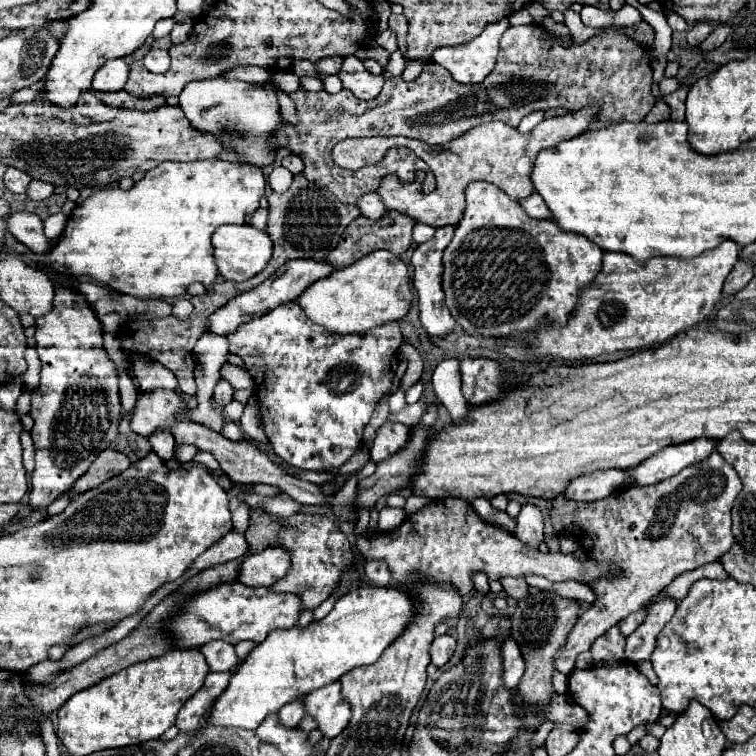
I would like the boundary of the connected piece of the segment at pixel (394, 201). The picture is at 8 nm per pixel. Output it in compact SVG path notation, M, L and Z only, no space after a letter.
M582 108L574 114L566 114L562 118L548 118L540 122L534 132L520 134L516 128L504 124L504 122L488 122L482 126L476 126L470 130L470 134L462 134L454 140L450 140L450 150L414 150L418 158L422 158L428 168L432 170L436 178L436 190L430 194L420 194L420 190L414 184L400 184L394 176L384 176L380 180L380 186L376 188L376 194L380 194L384 206L388 210L398 210L400 214L406 214L414 222L422 222L428 226L446 226L446 224L458 224L462 212L464 212L464 190L470 182L492 182L500 190L504 190L510 198L520 200L534 192L534 186L530 182L530 174L534 168L534 160L540 150L560 144L562 140L570 140L578 134L582 134L592 116L596 114L594 108Z

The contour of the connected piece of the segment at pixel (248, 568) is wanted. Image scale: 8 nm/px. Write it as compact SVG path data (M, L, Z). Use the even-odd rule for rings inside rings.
M270 546L262 552L244 558L240 566L238 580L246 586L272 586L276 580L284 578L290 570L290 552L282 546Z

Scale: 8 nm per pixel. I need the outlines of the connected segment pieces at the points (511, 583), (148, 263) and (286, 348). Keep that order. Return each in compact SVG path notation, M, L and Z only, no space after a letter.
M504 578L504 580L500 580L500 584L502 584L502 588L504 588L504 592L510 596L510 598L514 598L514 600L522 600L522 598L528 598L528 584L526 584L526 580L524 578Z
M194 160L194 162L162 162L154 170L148 170L142 180L138 180L130 190L120 190L120 188L104 188L94 194L90 194L80 206L74 208L70 214L64 232L60 234L60 240L56 248L50 250L50 268L56 272L68 270L70 274L86 274L94 278L96 282L102 282L104 286L110 286L116 292L130 294L136 298L178 298L186 294L186 288L192 282L202 282L206 288L212 286L214 278L218 276L216 262L214 262L214 252L212 252L212 234L216 228L224 224L248 224L252 214L258 210L258 202L264 196L266 188L266 178L262 174L262 168L250 166L250 164L234 164L234 162L224 162L224 160Z
M296 302L282 304L264 316L252 318L228 334L230 352L244 360L244 368L254 380L254 396L260 406L262 428L274 452L288 464L302 470L330 470L342 466L362 444L362 430L368 424L376 402L390 390L396 366L402 332L398 322L388 322L364 336L330 334L322 326L310 322Z

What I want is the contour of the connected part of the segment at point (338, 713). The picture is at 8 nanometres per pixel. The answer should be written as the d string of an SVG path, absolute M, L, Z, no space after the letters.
M338 682L308 694L304 698L304 710L316 720L320 734L328 740L336 738L350 720L350 706L342 700Z

